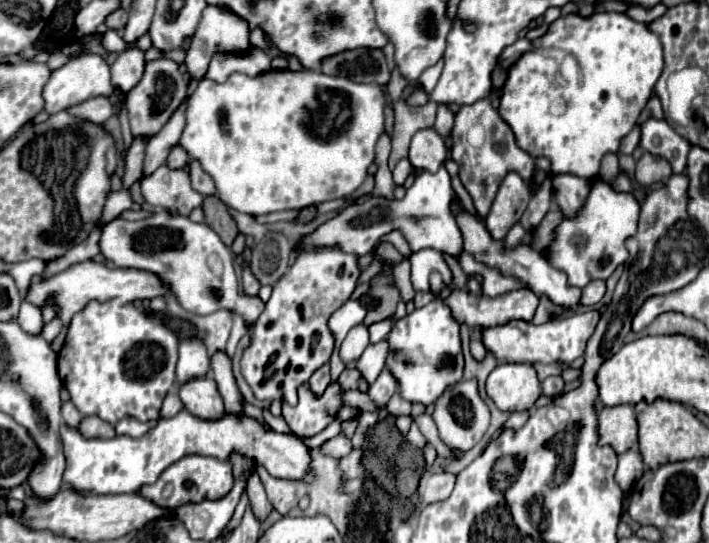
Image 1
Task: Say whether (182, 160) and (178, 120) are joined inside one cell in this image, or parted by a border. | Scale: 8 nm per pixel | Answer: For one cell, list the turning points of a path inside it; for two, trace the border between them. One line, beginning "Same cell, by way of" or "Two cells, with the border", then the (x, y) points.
Two cells, with the border (166, 164), (167, 156), (170, 154), (170, 151), (176, 145), (179, 145)

